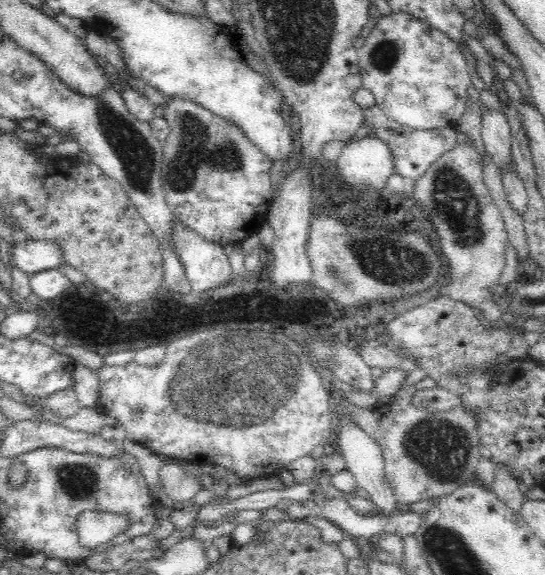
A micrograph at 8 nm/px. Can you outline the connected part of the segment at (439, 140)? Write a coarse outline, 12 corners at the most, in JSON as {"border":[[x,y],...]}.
{"border":[[376,105],[369,135],[389,146],[393,172],[419,179],[457,145],[455,127],[411,129]]}

